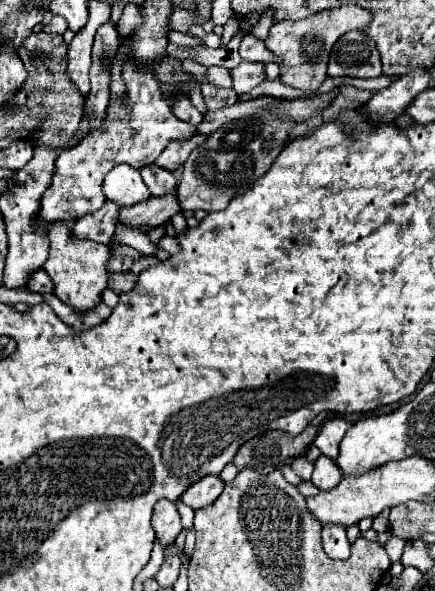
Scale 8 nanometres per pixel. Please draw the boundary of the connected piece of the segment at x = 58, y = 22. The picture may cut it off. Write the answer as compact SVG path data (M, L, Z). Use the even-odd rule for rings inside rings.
M53 16L53 20L43 26L43 32L47 34L63 34L65 30L67 30L67 22L61 16Z

